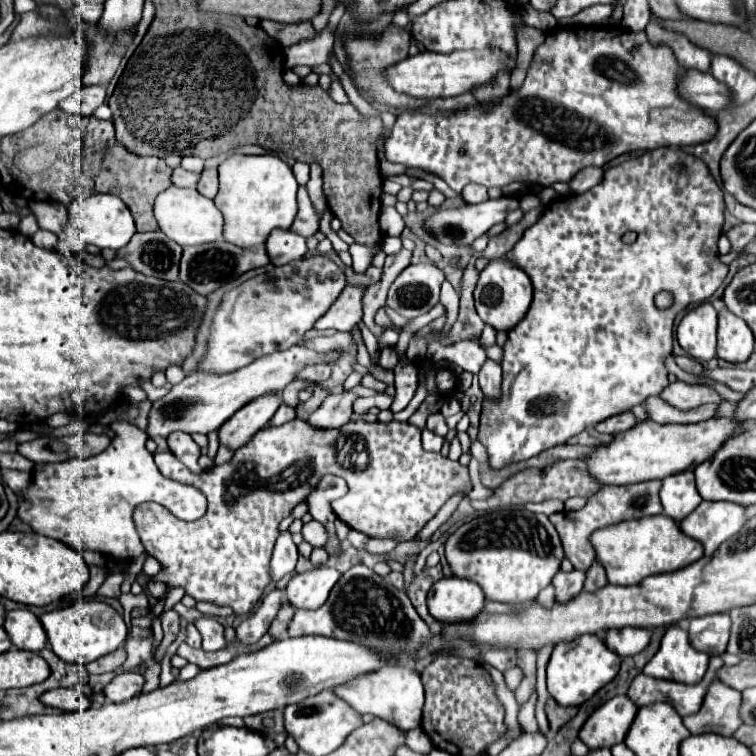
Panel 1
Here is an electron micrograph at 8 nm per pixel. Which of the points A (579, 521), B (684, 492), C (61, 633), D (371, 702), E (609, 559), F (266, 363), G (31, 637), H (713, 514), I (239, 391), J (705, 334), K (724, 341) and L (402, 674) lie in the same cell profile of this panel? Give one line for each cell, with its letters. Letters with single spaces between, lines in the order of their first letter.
A
B
C
D L
E
F I
G
H
J
K

